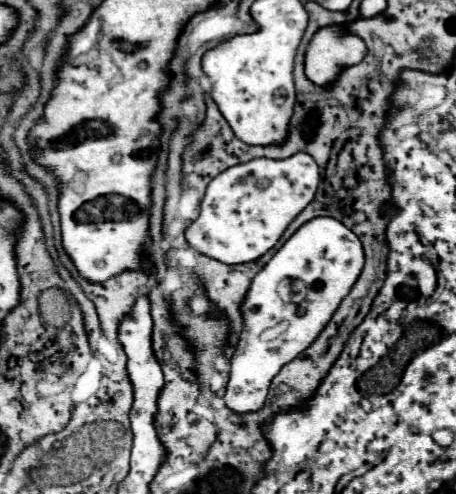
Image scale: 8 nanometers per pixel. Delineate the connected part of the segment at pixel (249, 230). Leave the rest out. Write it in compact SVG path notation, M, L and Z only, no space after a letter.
M296 152L284 160L256 158L220 172L206 188L196 220L186 228L186 240L200 254L222 264L244 264L266 254L288 224L312 202L320 182L318 164L310 154Z

